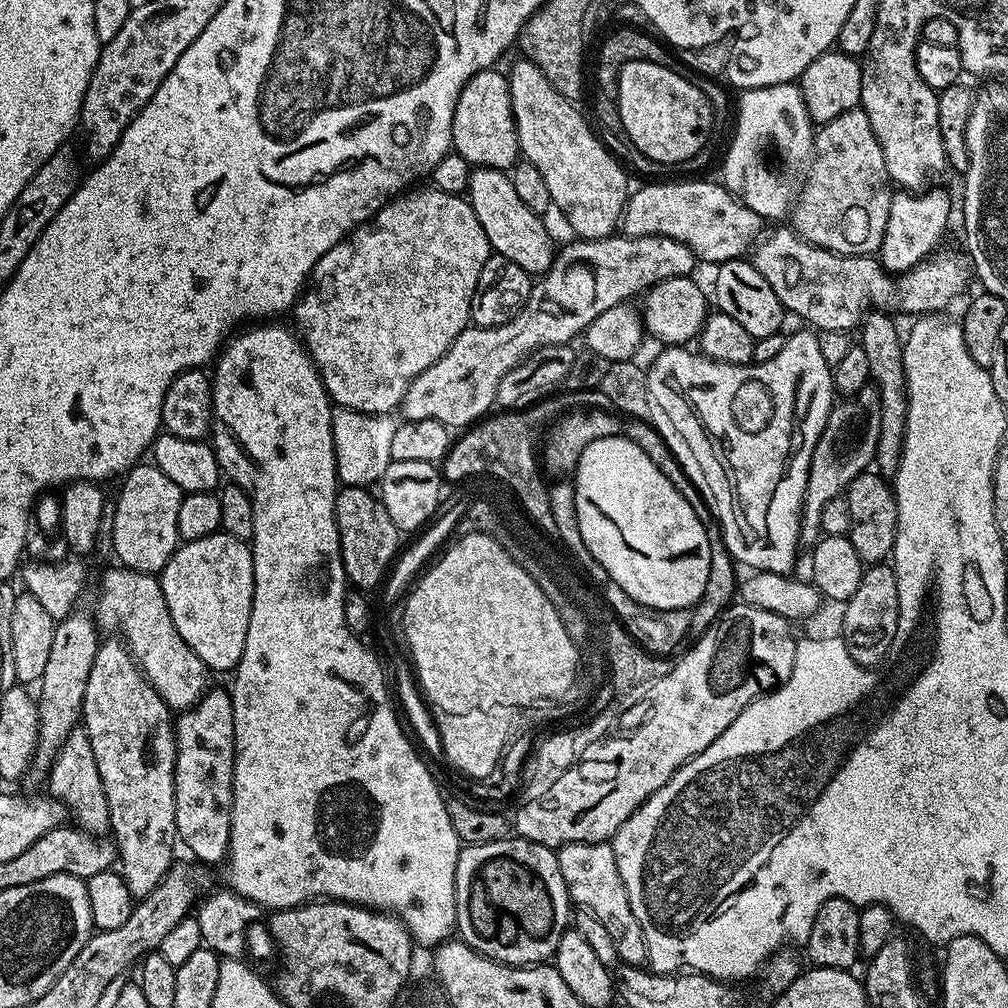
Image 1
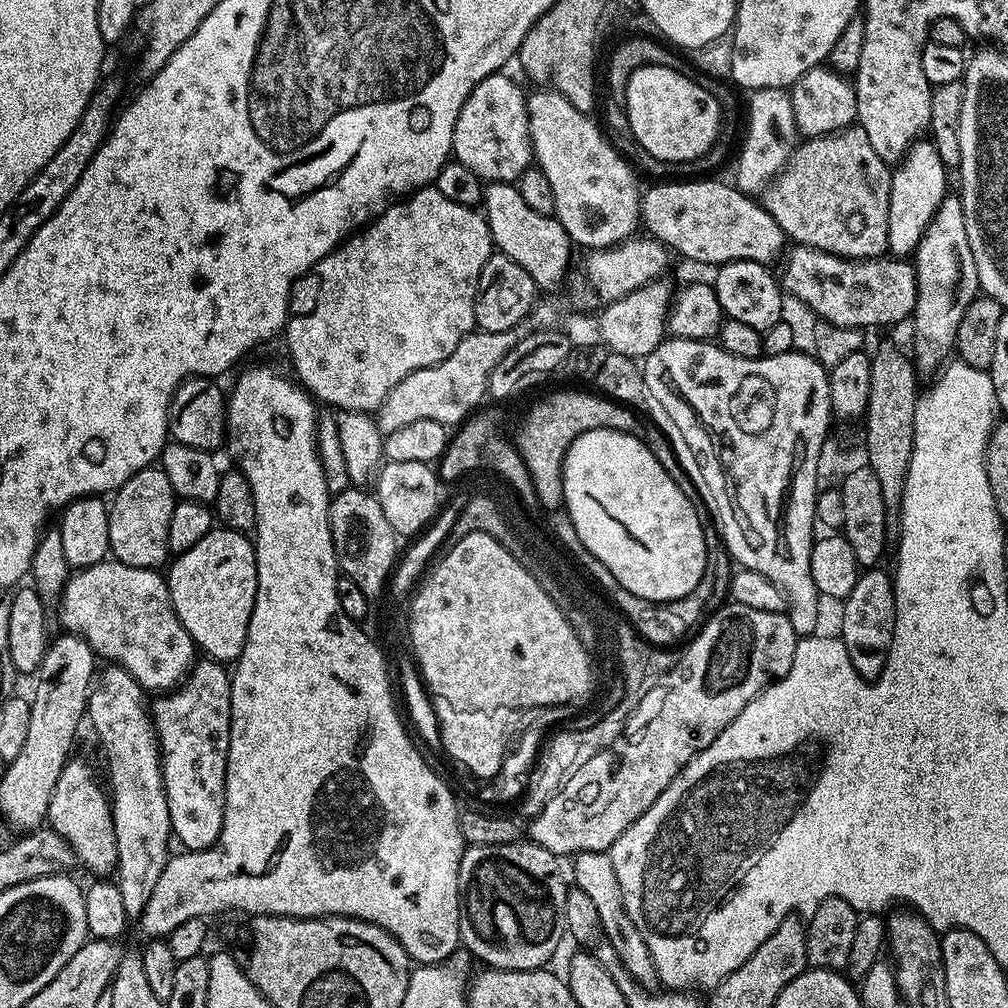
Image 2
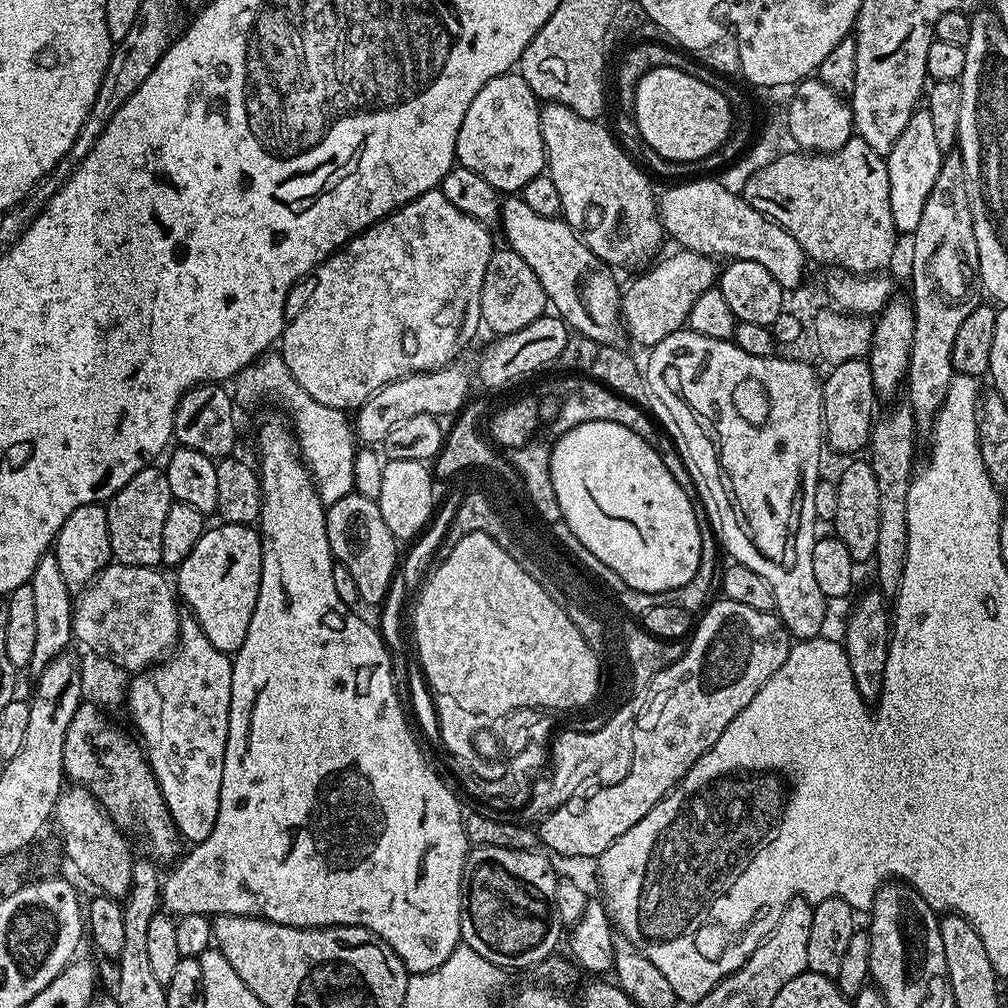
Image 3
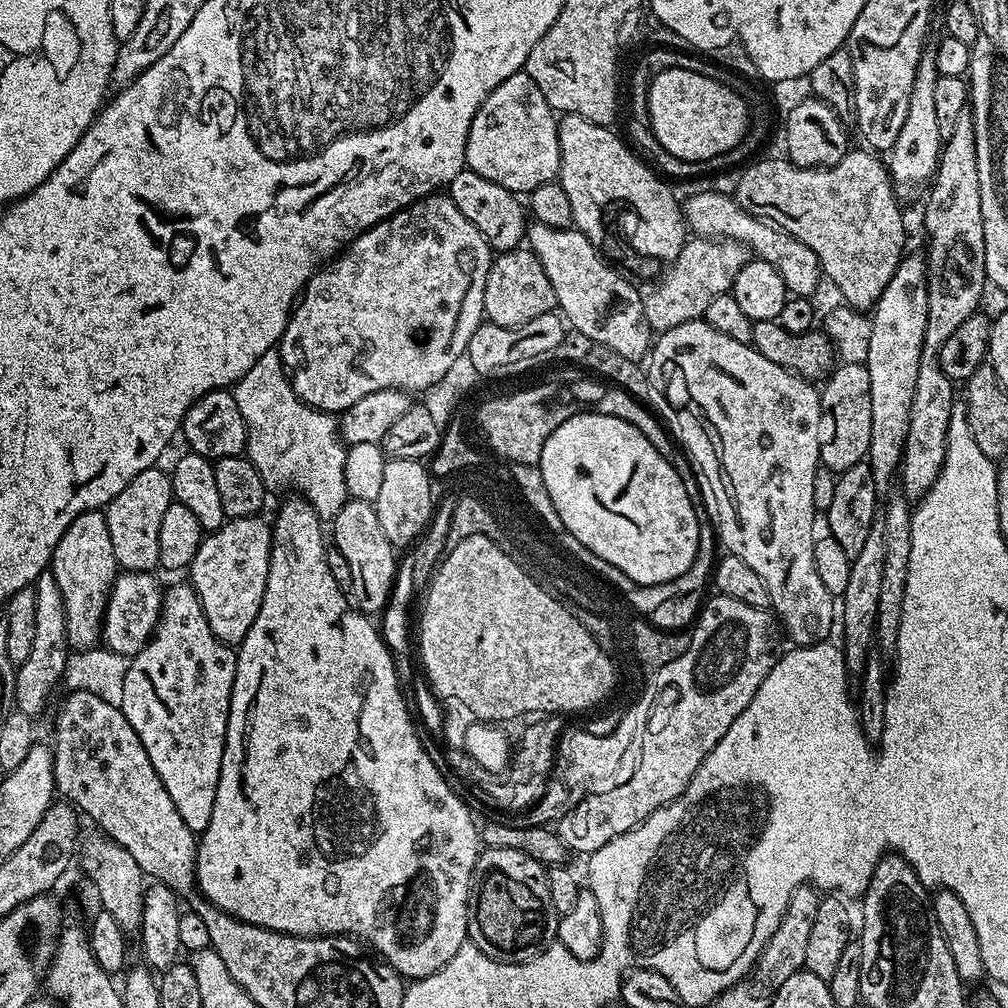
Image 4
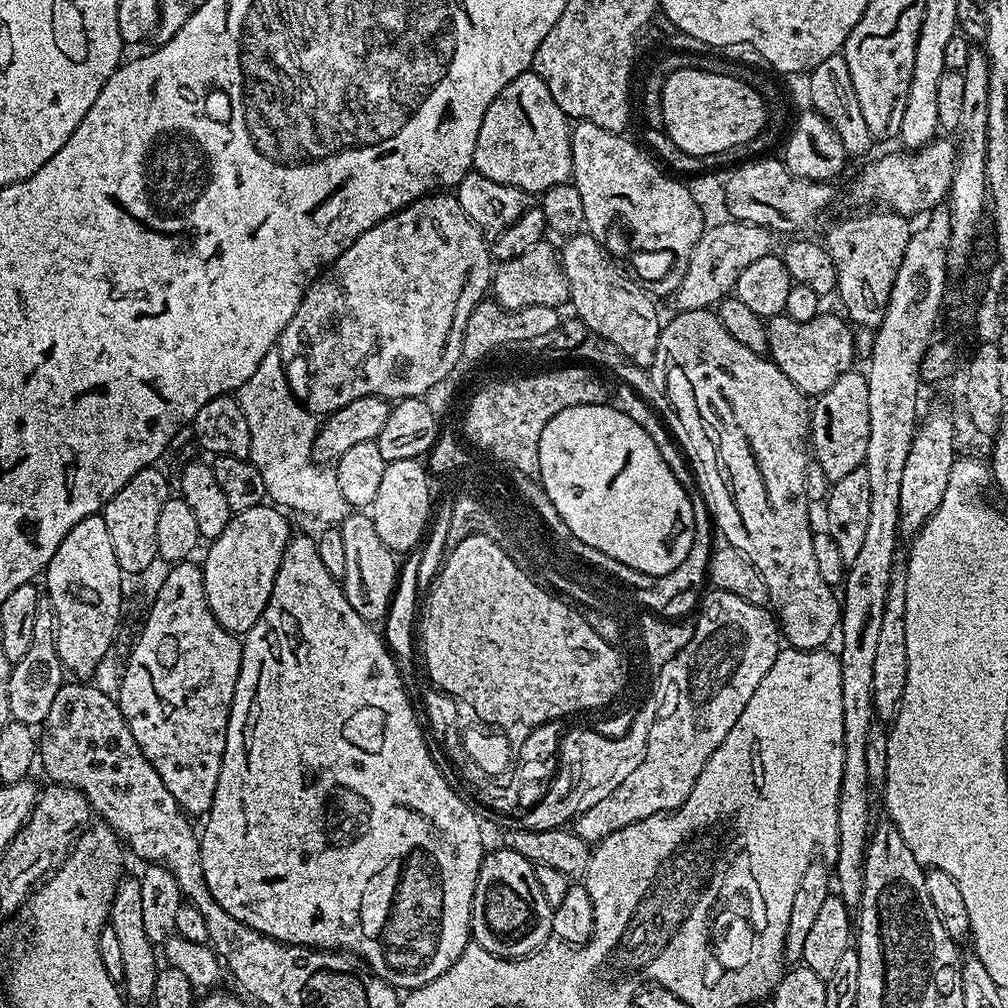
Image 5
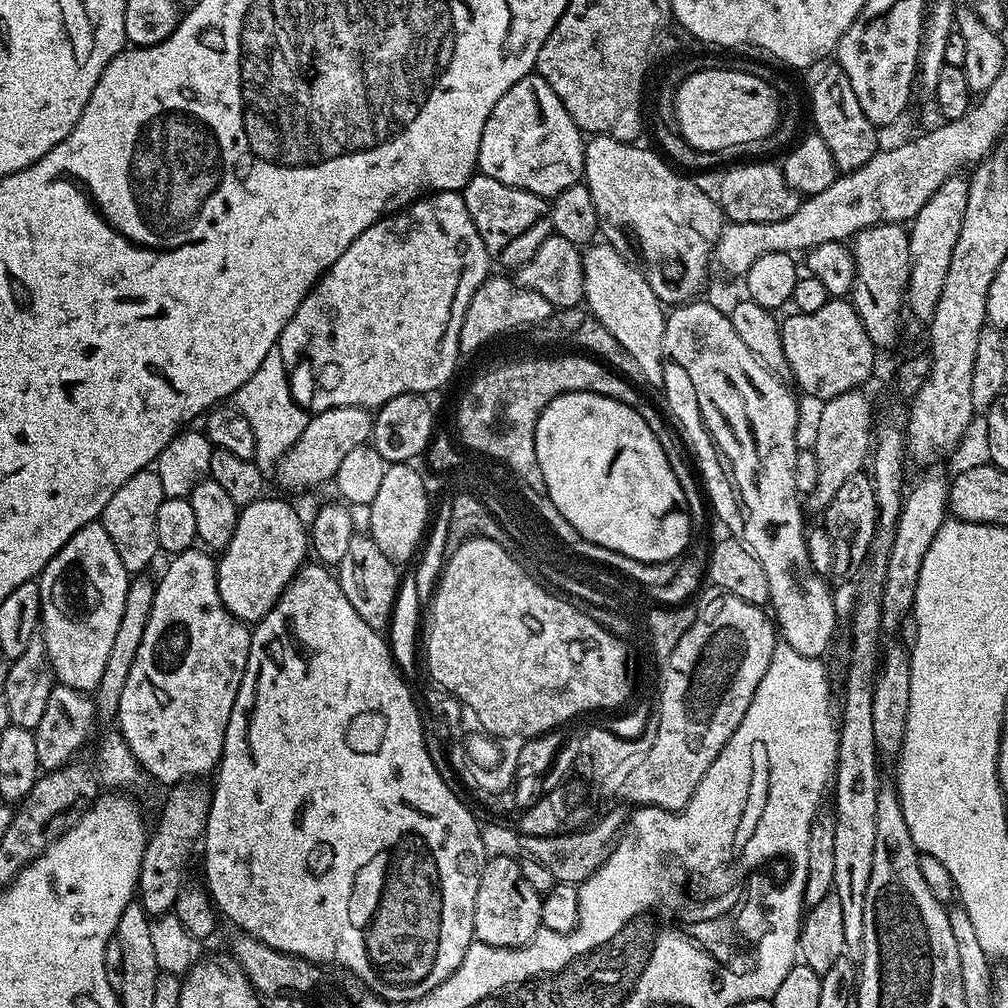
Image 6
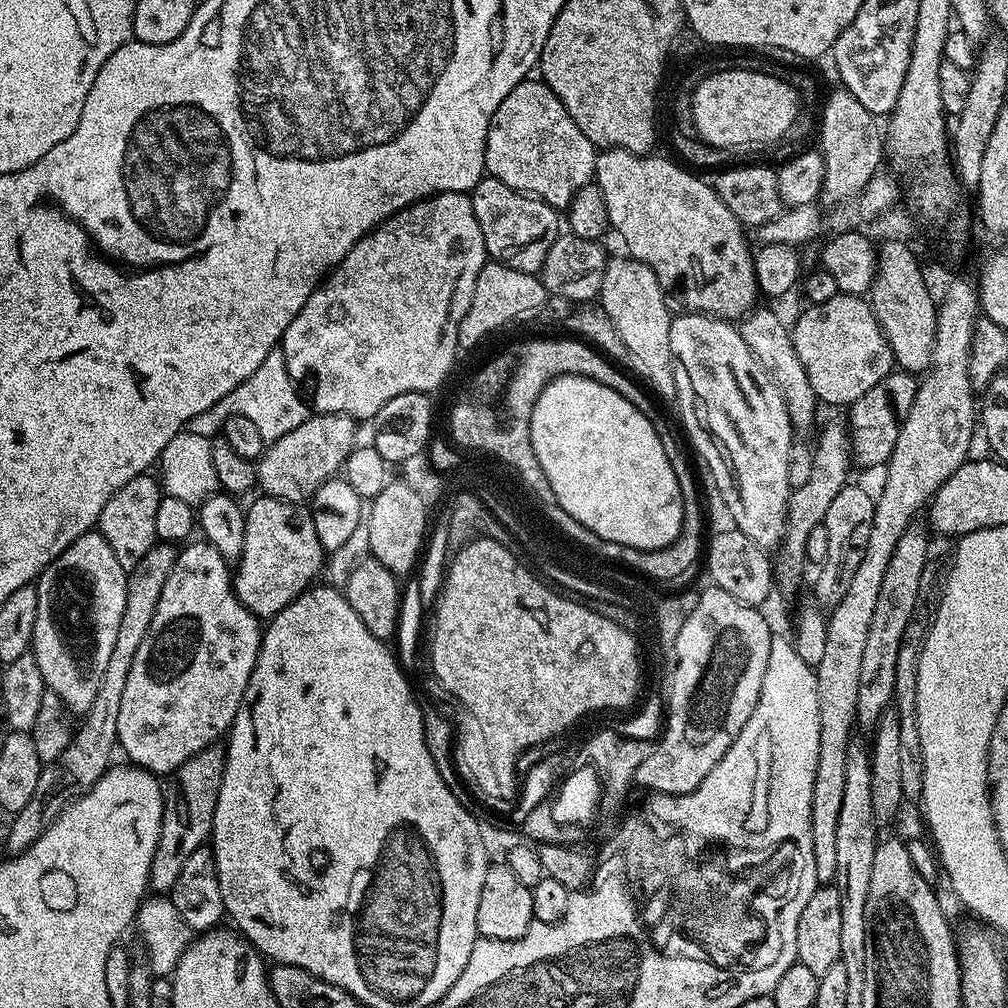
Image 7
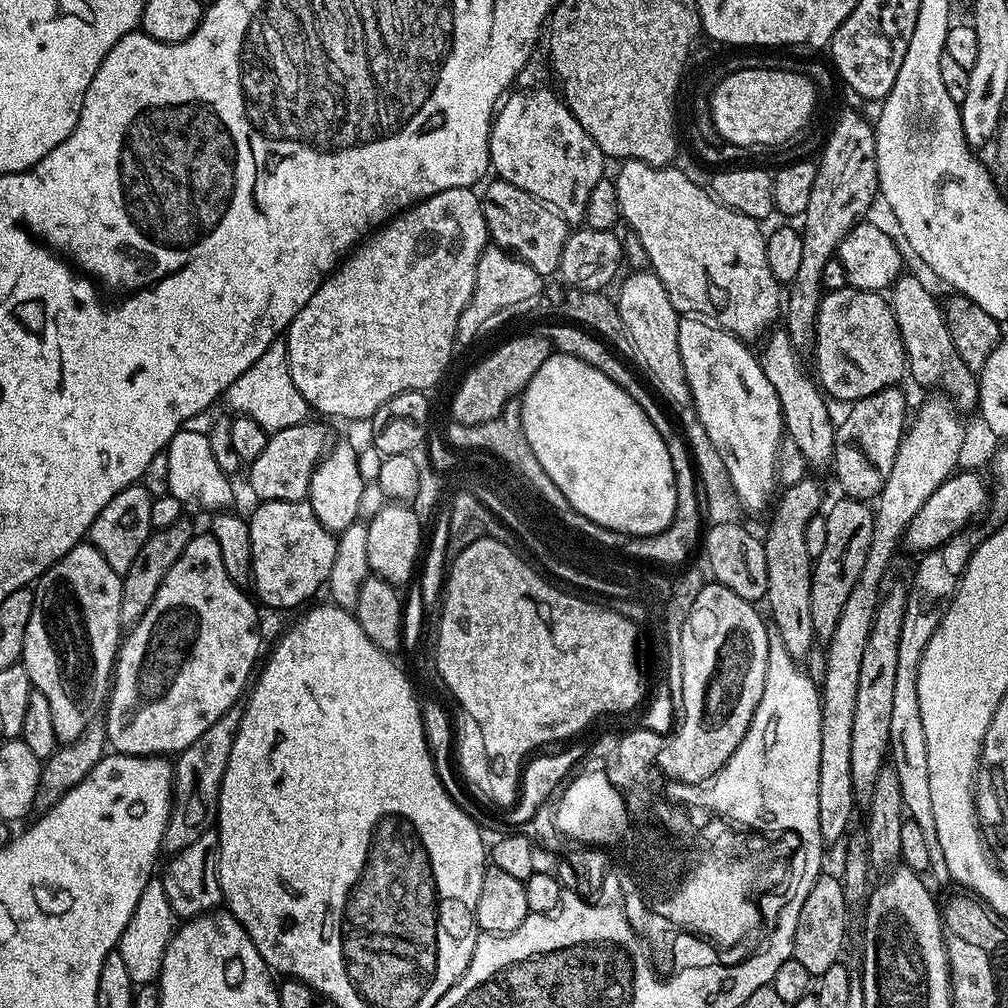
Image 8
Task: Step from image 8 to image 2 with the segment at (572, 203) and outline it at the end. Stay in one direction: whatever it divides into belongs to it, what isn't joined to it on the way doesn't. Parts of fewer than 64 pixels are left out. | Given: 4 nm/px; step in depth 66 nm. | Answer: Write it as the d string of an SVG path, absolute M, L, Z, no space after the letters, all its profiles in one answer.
M504 75L487 76L485 80L478 82L478 86L474 86L474 90L470 94L470 98L466 98L466 102L458 114L458 122L454 126L452 156L484 182L519 181L521 174L534 164L526 92L523 92L510 77Z

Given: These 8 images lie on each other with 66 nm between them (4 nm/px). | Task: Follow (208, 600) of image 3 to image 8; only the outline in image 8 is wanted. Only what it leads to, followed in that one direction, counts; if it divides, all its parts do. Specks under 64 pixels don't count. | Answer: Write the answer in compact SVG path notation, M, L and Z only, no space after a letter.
M266 500L255 506L257 508L248 520L252 546L250 584L256 587L255 599L268 608L299 609L309 603L307 600L319 588L321 591L327 585L328 575L336 561L337 537L322 526L307 500Z

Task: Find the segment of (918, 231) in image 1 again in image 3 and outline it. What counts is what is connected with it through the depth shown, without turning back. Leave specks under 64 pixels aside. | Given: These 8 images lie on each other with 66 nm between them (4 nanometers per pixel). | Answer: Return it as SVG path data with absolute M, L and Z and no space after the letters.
M917 107L915 114L906 124L906 130L898 136L898 142L886 157L888 161L888 177L890 178L890 214L894 218L897 233L911 234L916 231L918 222L922 222L922 210L940 173L945 153L940 151L934 135L933 119L927 107Z

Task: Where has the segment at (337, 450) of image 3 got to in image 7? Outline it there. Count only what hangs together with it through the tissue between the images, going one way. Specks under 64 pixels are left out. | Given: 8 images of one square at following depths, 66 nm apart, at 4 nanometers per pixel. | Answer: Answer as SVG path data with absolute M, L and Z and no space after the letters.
M275 348L268 353L261 365L246 378L245 382L240 383L230 394L223 396L218 402L214 402L214 406L210 406L210 410L190 418L186 430L190 434L202 434L202 438L212 440L223 429L227 417L239 414L248 418L250 422L254 423L254 426L258 427L265 443L272 443L309 418L309 405L305 399L303 401L300 398L294 387L296 386L293 378L286 370L284 351Z

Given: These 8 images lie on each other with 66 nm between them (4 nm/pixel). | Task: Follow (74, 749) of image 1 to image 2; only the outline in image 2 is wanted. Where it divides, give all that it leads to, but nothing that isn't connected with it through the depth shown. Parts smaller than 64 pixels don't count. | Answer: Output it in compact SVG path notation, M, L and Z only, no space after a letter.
M69 758L66 766L62 766L62 774L58 774L58 782L54 782L54 794L50 794L50 806L48 807L48 814L46 817L47 827L53 828L58 834L62 834L62 838L66 838L66 842L70 842L70 846L74 850L77 861L81 865L85 864L90 871L93 872L93 877L104 878L109 874L115 873L116 863L118 862L118 838L116 837L116 827L114 826L114 818L112 817L112 805L110 803L110 796L107 791L96 781L96 776L92 773L92 768L84 760L76 760L76 758Z

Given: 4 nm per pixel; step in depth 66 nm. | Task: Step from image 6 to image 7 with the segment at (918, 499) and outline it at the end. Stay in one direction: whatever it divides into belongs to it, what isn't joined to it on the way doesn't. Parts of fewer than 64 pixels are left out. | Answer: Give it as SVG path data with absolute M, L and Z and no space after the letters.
M919 523L909 525L902 538L898 538L898 546L894 546L894 555L890 558L890 566L886 566L886 574L882 574L882 586L878 593L878 602L874 605L874 615L870 618L870 630L862 654L862 671L858 674L856 723L860 728L875 729L878 718L882 718L896 695L898 650L910 631L908 623L916 612L920 583L923 582L924 571L928 568L929 533L925 532L919 528Z

